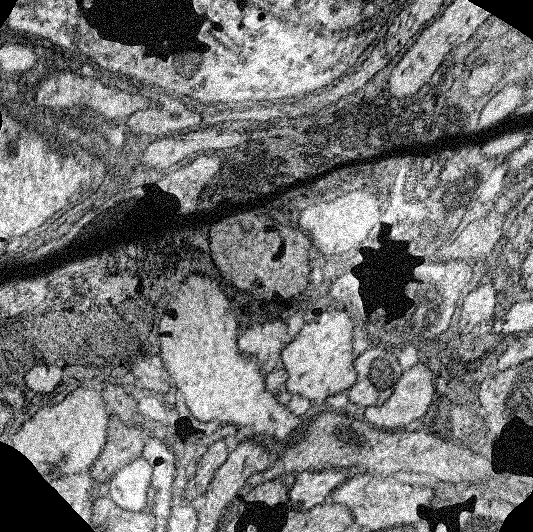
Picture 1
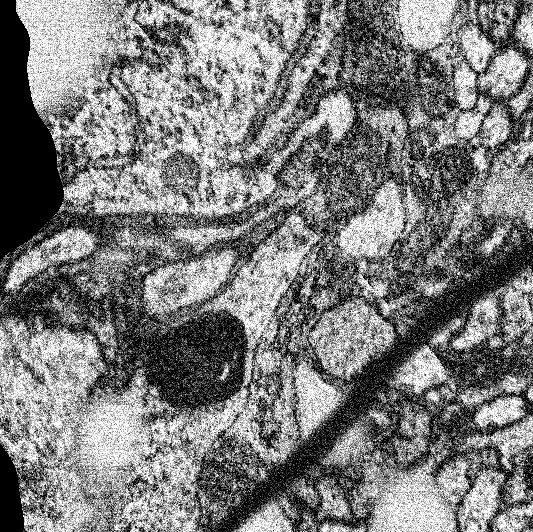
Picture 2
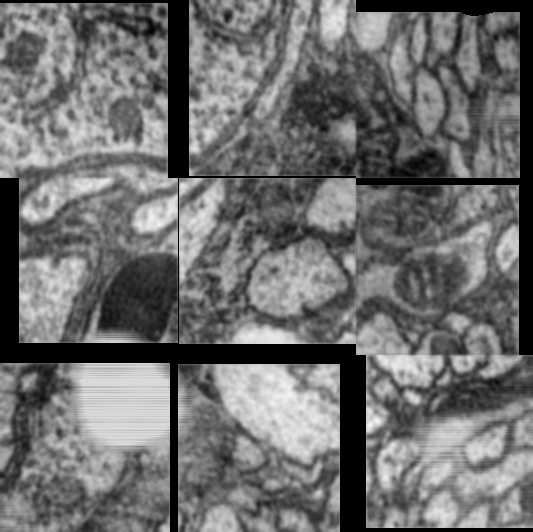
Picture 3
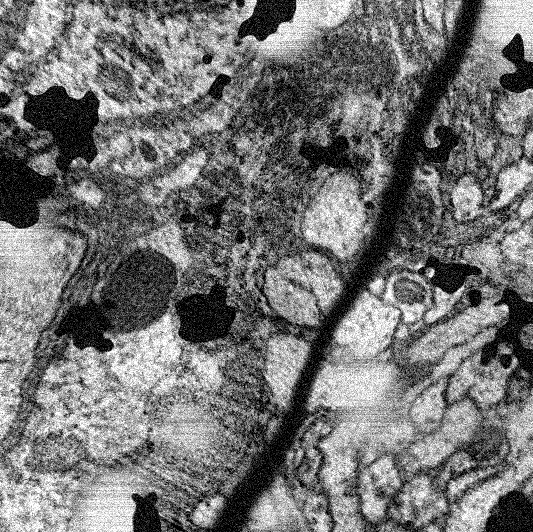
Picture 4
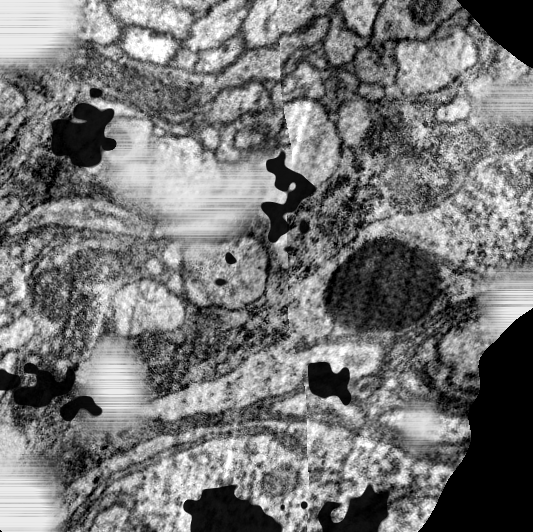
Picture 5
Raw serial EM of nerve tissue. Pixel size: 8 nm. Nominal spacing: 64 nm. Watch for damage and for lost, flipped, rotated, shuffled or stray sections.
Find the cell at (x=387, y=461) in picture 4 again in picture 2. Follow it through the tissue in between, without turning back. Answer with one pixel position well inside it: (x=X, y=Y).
(x=483, y=502)

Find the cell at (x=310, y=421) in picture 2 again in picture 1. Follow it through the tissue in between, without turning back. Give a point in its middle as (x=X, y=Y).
(x=197, y=340)

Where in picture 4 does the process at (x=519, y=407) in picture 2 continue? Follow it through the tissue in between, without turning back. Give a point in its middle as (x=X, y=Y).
(x=427, y=409)

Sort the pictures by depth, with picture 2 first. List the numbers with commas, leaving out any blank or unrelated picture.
2, 5, 3, 1, 4

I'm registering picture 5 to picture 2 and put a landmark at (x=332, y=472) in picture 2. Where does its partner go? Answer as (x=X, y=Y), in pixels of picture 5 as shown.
(x=324, y=70)

